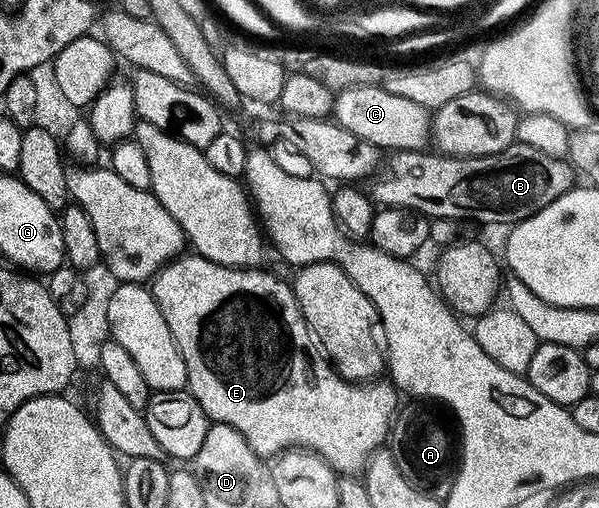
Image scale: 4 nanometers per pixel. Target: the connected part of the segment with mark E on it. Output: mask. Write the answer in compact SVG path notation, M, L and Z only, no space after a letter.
M189 252L182 257L173 259L158 274L153 275L151 296L157 302L156 313L161 314L166 328L169 329L170 335L168 334L168 337L171 339L172 345L176 346L177 351L181 354L181 359L185 365L184 376L188 393L192 394L193 399L199 404L199 408L203 408L203 412L208 416L210 423L222 422L235 428L245 437L247 444L251 444L254 452L261 455L262 459L269 460L274 456L280 456L286 452L287 448L304 448L321 457L338 475L357 476L368 466L372 454L376 454L378 450L382 449L384 442L381 441L388 434L390 437L391 423L394 421L393 413L397 410L397 398L399 399L398 391L392 381L373 380L368 384L362 384L348 382L346 378L341 378L334 370L333 363L319 349L300 308L293 301L293 287L286 279L284 282L283 279L268 274L265 268L224 266L202 258L196 252Z

